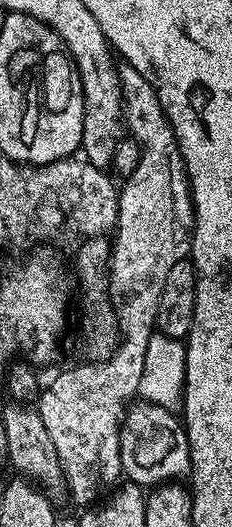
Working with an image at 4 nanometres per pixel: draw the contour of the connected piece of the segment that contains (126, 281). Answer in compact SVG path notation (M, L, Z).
M127 62L118 63L116 70L121 79L123 124L128 135L141 147L139 166L135 166L130 176L124 177L119 188L117 226L112 237L113 252L111 248L109 261L109 290L118 314L120 340L111 359L97 363L81 362L78 368L69 368L66 372L59 373L49 385L46 383L40 389L40 395L35 401L43 427L51 442L55 442L55 454L65 475L68 499L73 499L77 504L85 504L83 506L96 505L122 479L121 422L125 419L127 405L138 395L141 387L143 358L147 354L147 342L155 331L159 294L163 294L171 266L186 259L193 247L193 195L189 192L189 175L185 172L185 163L169 119L161 109L153 84L147 82L147 78L139 74L139 70L135 70Z

